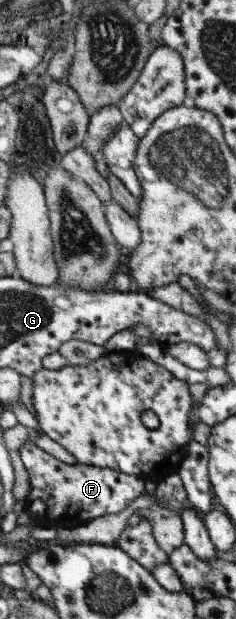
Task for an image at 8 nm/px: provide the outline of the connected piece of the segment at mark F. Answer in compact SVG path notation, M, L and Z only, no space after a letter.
M26 441L17 457L23 460L30 477L25 511L32 516L30 522L34 521L41 528L76 527L104 515L118 514L145 494L145 482L136 476L94 465L67 464L34 442Z

